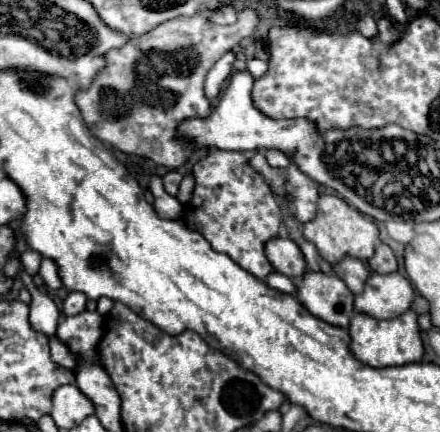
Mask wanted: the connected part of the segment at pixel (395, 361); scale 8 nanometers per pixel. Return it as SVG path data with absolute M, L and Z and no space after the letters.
M412 309L394 319L374 319L368 313L354 313L350 317L350 327L348 327L348 333L352 337L350 343L352 355L370 367L390 367L390 365L406 365L420 361L424 355L424 347L416 319L418 315Z

